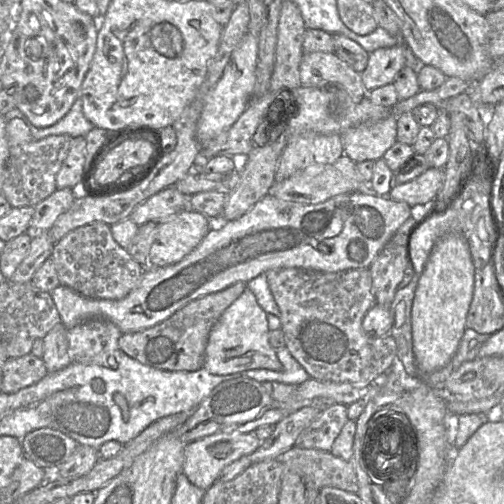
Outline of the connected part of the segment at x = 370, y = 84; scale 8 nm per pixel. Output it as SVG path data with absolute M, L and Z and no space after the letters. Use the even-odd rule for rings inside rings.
M403 42L369 53L368 64L361 72L366 91L394 82L400 70L410 63L410 50Z

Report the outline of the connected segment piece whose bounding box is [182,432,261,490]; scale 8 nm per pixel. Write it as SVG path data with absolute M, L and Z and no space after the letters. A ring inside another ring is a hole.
M216 433L188 443L184 451L182 473L189 481L203 489L209 489L218 478L221 470L243 456L248 456L261 445L254 433Z

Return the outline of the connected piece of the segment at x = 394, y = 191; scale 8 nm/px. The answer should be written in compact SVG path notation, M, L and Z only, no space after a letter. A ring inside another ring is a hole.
M429 167L424 173L409 182L393 184L388 197L406 202L416 212L422 212L433 203L443 183L444 170Z

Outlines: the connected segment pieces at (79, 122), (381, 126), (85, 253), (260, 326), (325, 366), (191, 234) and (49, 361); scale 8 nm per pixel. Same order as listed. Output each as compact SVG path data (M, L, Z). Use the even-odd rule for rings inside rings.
M78 97L68 113L52 126L39 128L29 124L34 140L40 140L51 135L68 135L72 138L85 136L95 126L83 114L82 99Z
M397 116L349 128L341 134L344 154L355 163L383 158L397 140Z
M104 222L84 225L66 234L55 243L51 259L60 285L92 299L123 299L138 285L144 274L144 268L117 244L111 227Z
M247 287L211 329L203 367L215 375L229 375L252 369L282 370L276 350L269 343L269 332L267 313Z
M275 268L265 274L280 310L285 346L310 378L371 384L391 368L397 353L394 338L390 334L369 337L362 328L365 314L375 304L369 268L331 273Z
M185 209L157 223L149 257L150 265L163 267L181 261L191 253L212 228L205 215Z
M60 322L43 338L44 352L42 359L48 372L59 371L69 365L67 328Z

